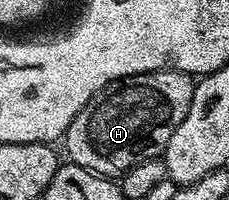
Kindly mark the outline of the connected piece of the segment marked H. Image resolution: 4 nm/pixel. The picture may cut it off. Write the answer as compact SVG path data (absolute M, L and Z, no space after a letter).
M165 70L147 72L137 76L127 76L107 84L93 100L70 122L67 132L62 137L62 145L68 151L67 159L71 163L89 168L100 176L119 178L129 172L138 162L146 162L163 157L164 147L170 142L170 134L182 126L190 110L194 80L189 73Z

